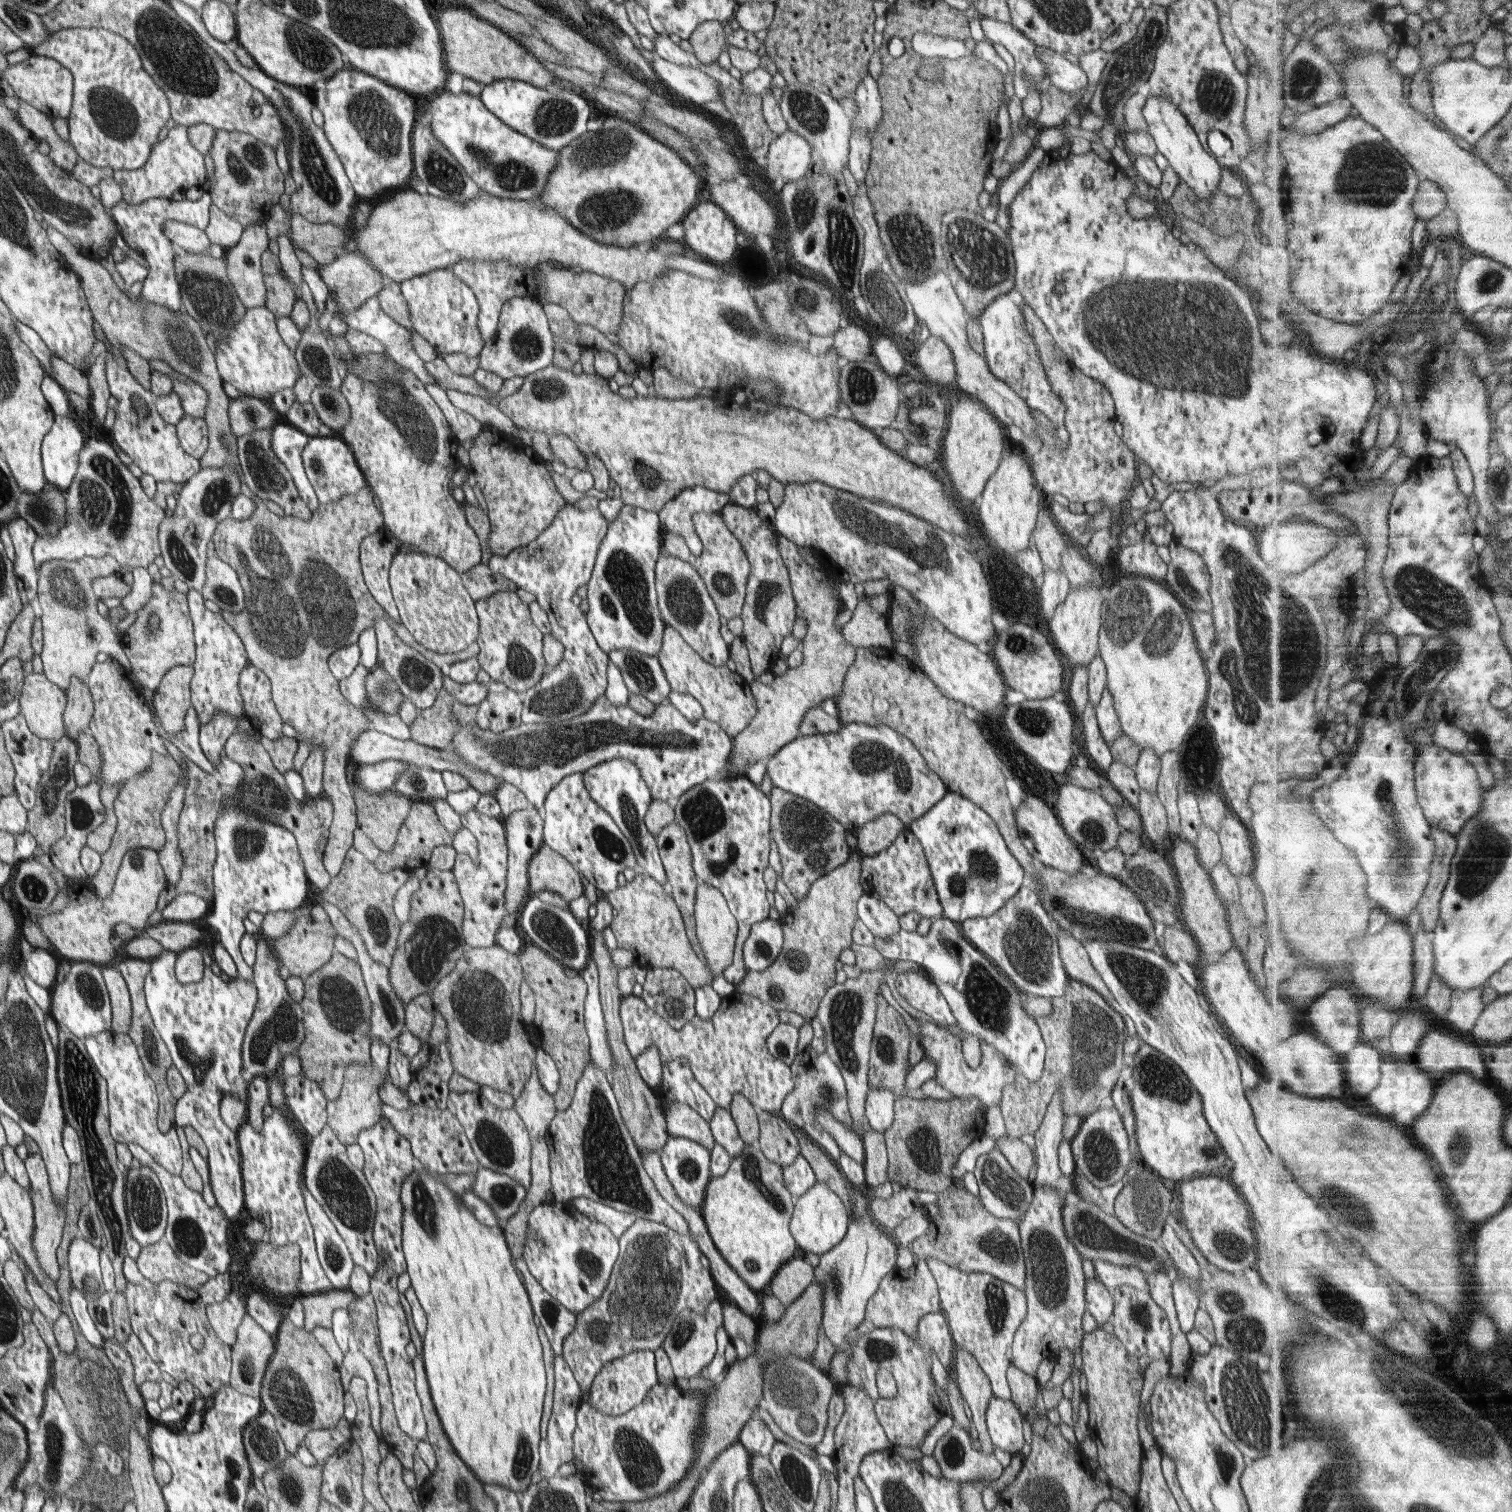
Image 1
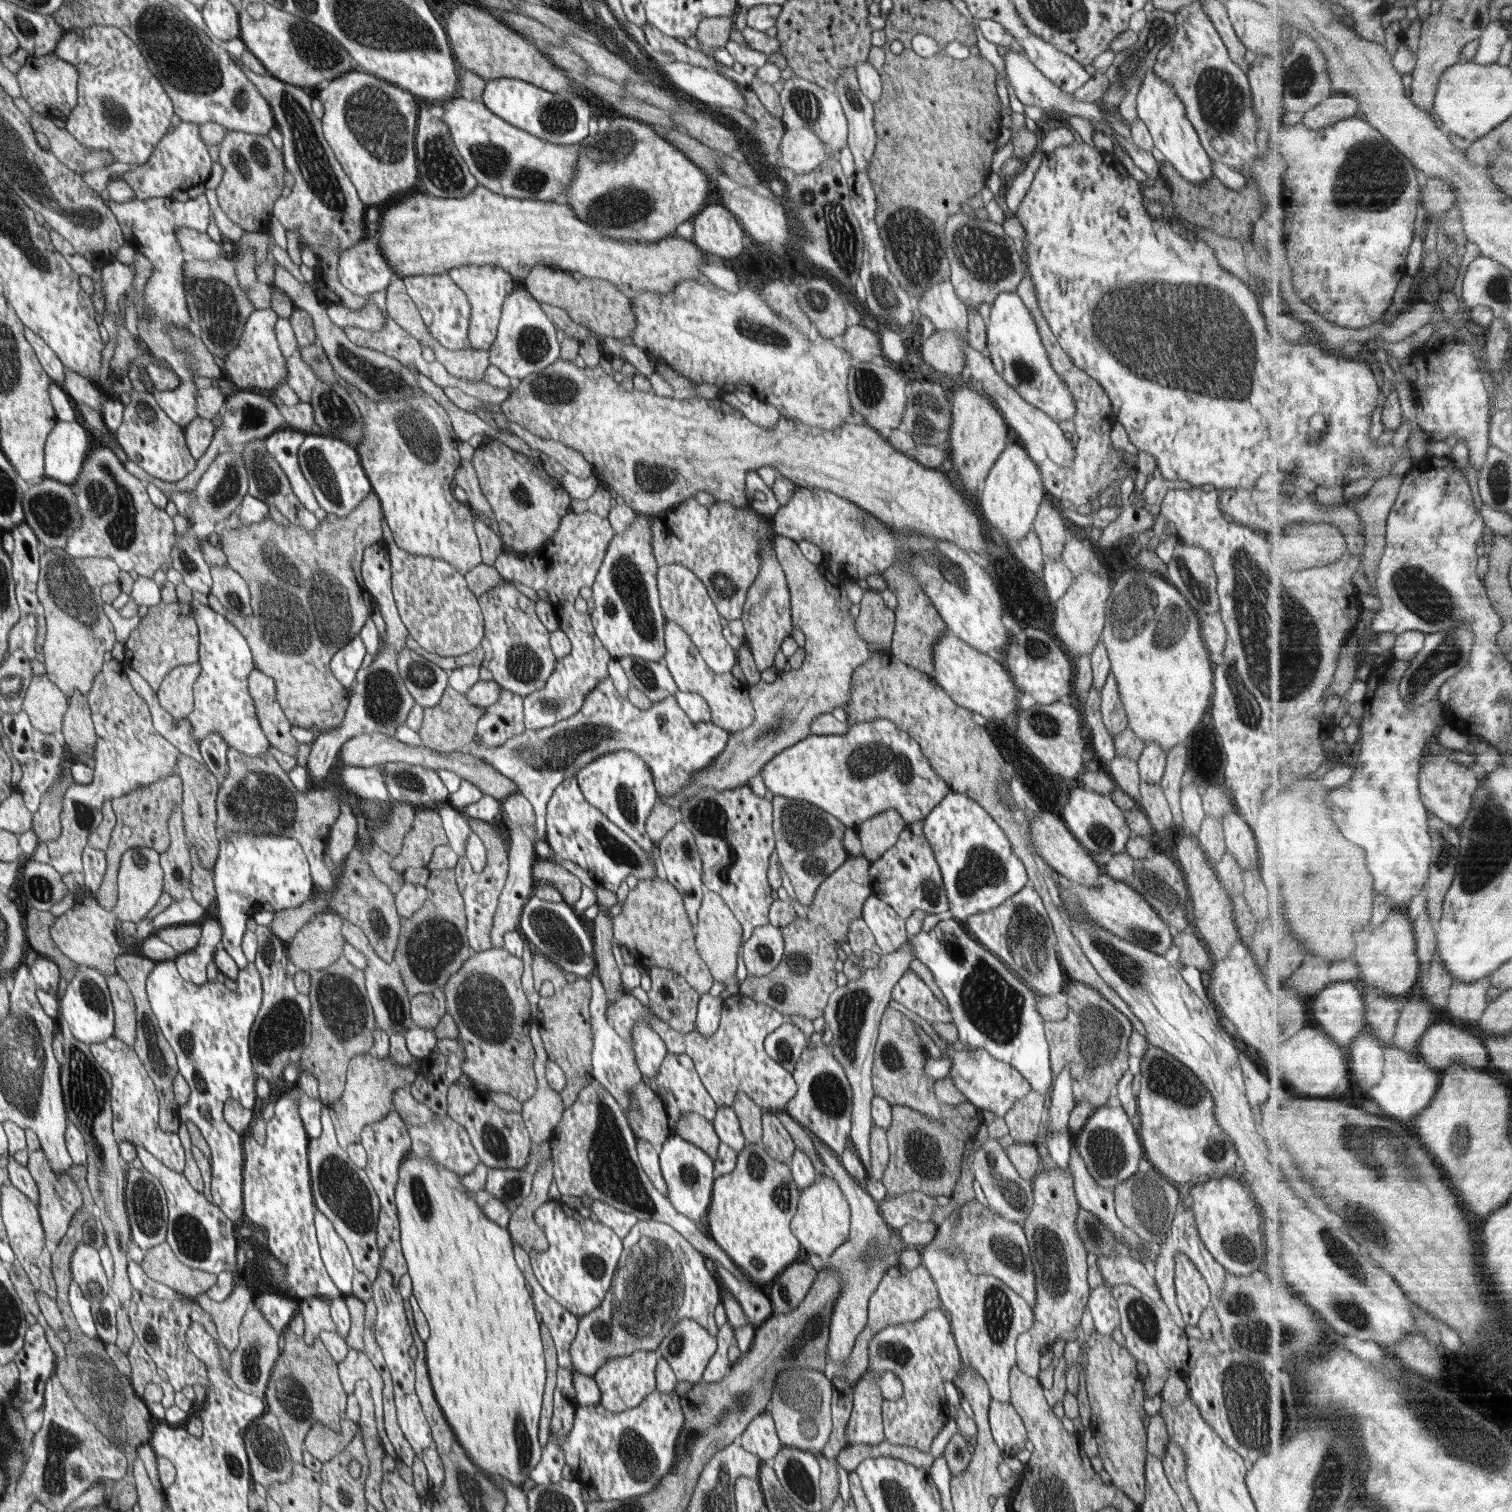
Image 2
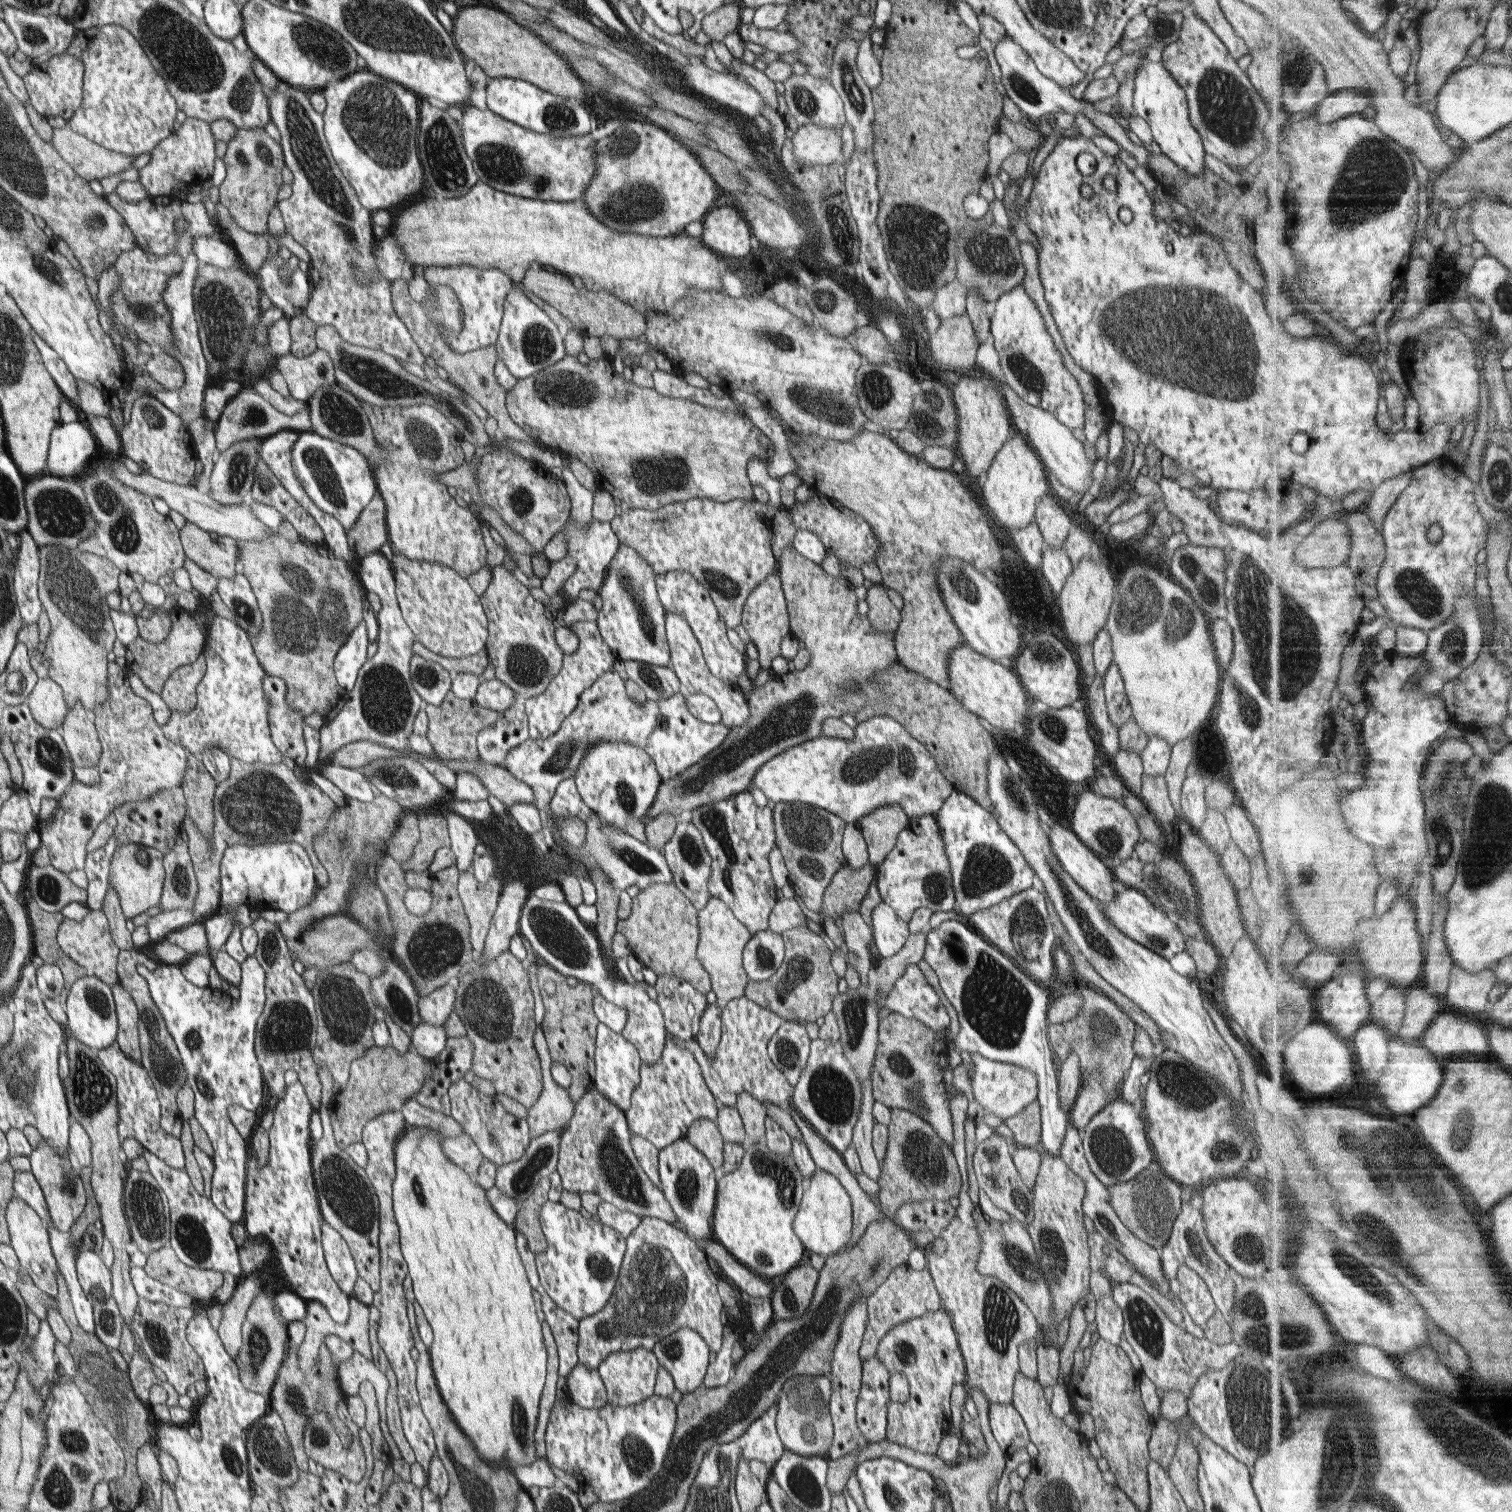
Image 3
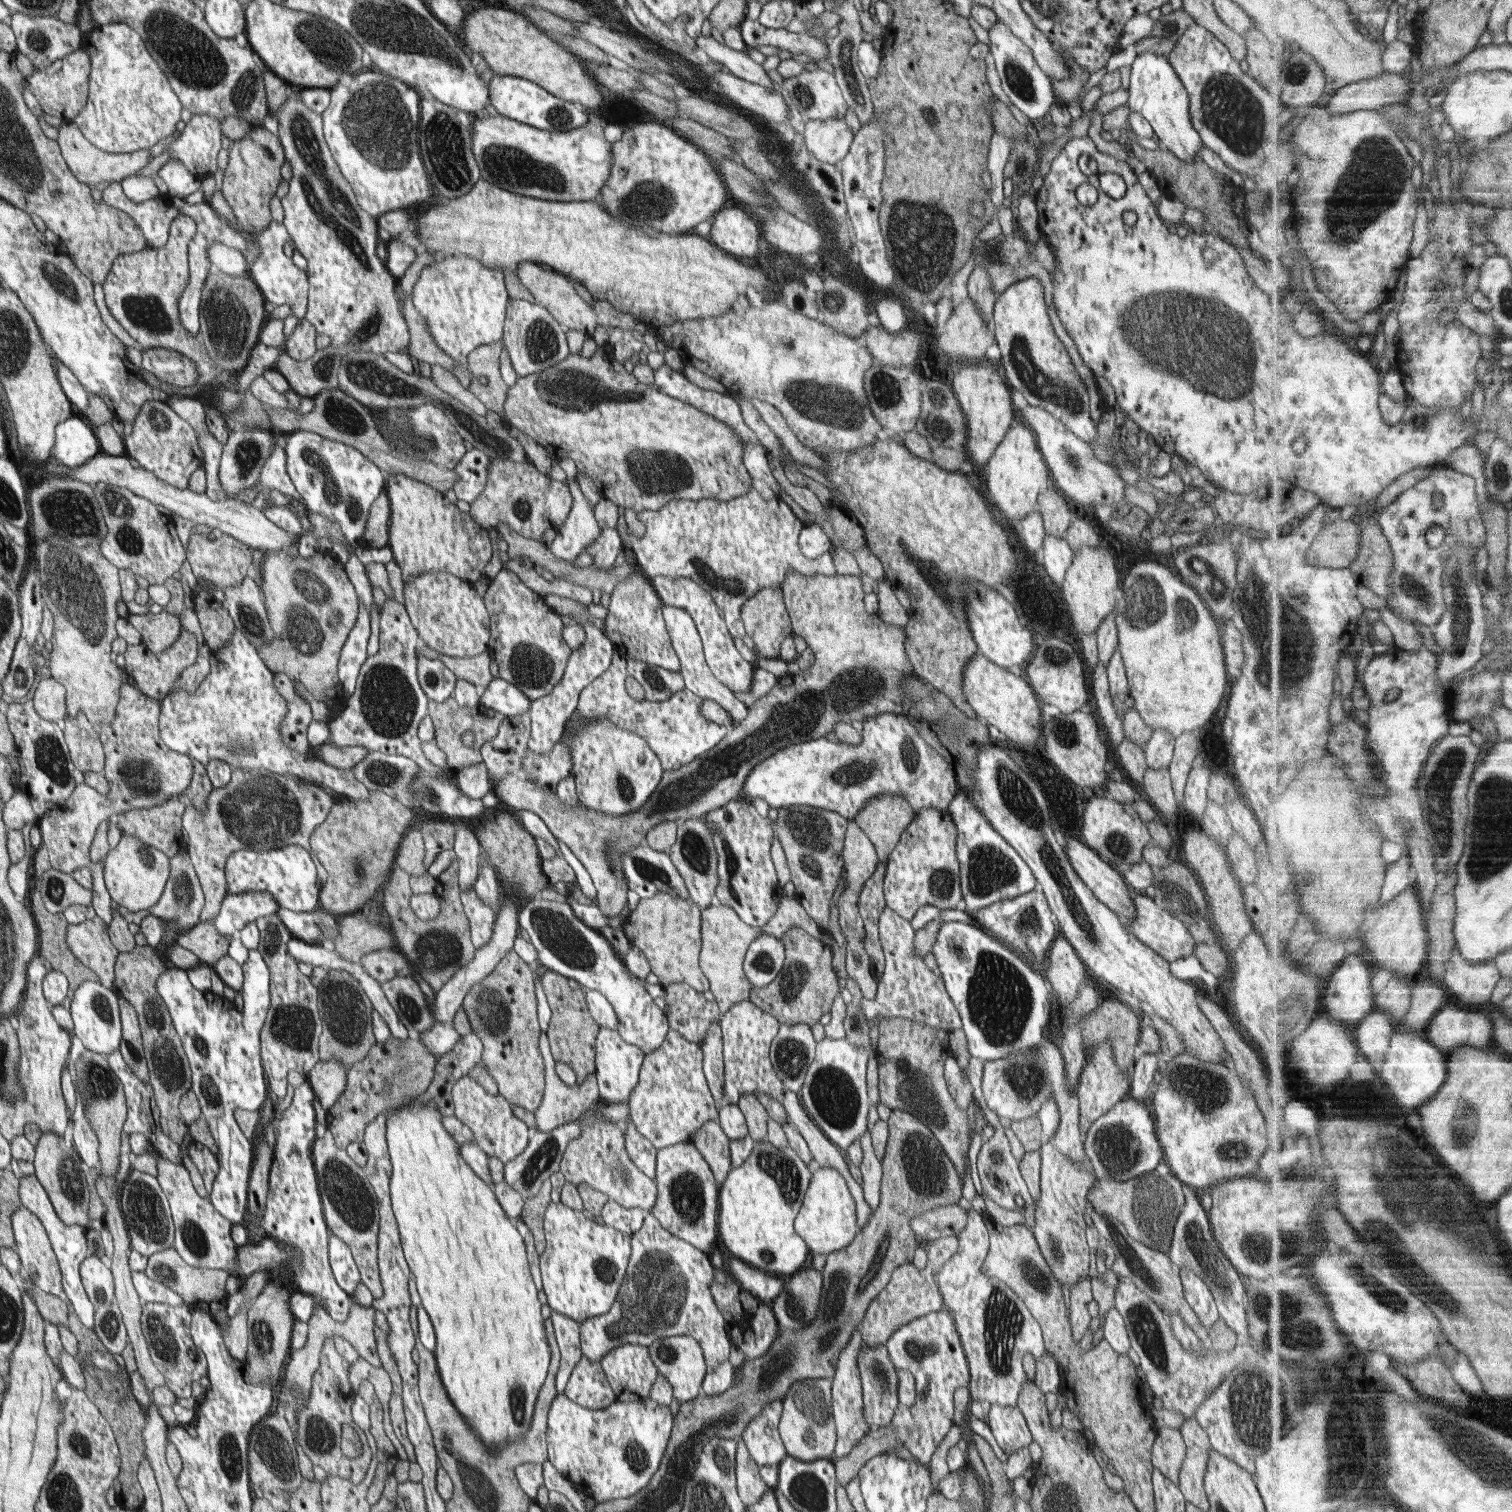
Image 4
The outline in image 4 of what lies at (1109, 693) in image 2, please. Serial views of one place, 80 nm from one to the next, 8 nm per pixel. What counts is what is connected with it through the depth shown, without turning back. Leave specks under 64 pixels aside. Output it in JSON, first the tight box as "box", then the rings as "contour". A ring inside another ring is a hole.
{"box":[1106,648,1134,718],"contour":[[[1117,648],[1116,652],[1112,654],[1109,664],[1106,665],[1106,672],[1108,672],[1108,690],[1110,690],[1110,698],[1114,702],[1114,710],[1123,718],[1126,712],[1134,707],[1134,702],[1131,698],[1126,670],[1122,664],[1120,649]]]}

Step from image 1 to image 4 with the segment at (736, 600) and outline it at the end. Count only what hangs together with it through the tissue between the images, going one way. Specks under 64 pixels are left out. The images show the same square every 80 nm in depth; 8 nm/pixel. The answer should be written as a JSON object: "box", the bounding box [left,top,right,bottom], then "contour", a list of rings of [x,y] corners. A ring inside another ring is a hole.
{"box":[628,487,836,639],"contour":[[[754,487],[744,496],[728,499],[701,498],[697,501],[688,499],[671,500],[658,510],[636,512],[637,518],[646,526],[642,537],[634,537],[628,530],[631,549],[635,562],[648,578],[664,576],[670,578],[684,577],[692,579],[713,596],[719,609],[724,610],[724,620],[731,637],[742,639],[745,628],[741,619],[742,605],[764,588],[780,588],[791,570],[801,572],[804,576],[836,574],[833,558],[824,554],[816,559],[809,559],[802,554],[798,541],[803,522],[791,508],[780,498],[766,500]]]}

